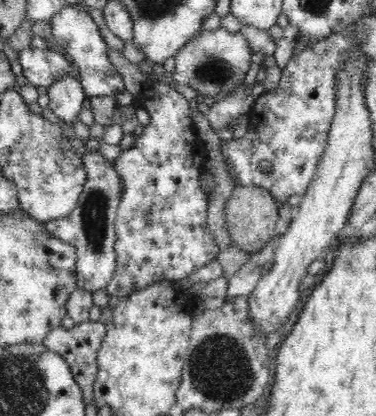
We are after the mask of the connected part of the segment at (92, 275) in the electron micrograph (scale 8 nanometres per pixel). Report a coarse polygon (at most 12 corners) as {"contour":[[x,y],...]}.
{"contour":[[98,149],[87,180],[50,235],[74,247],[78,287],[106,289],[115,273],[122,179]]}

